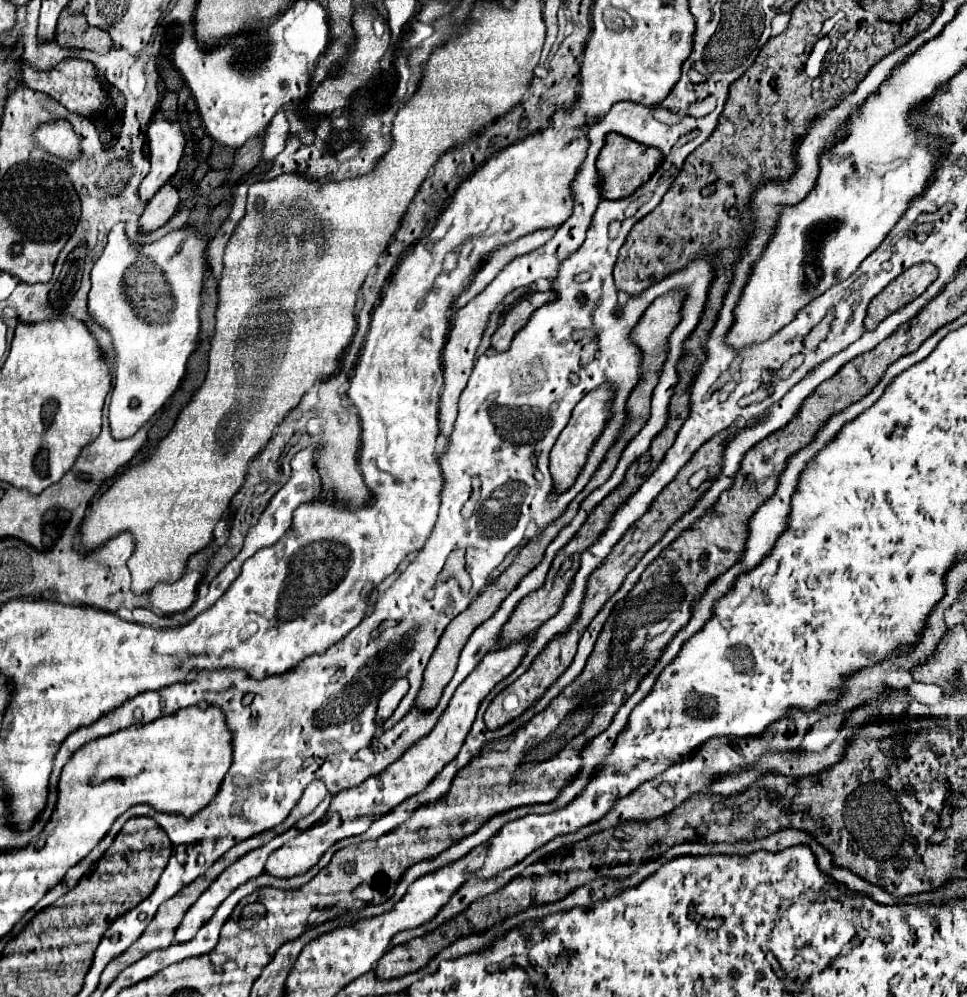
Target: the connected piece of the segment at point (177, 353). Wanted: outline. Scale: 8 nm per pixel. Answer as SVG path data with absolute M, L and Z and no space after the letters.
M118 223L112 227L110 235L108 235L108 243L100 255L100 259L94 263L94 269L92 269L92 289L88 293L88 309L90 309L90 315L110 331L112 339L114 339L114 365L116 365L116 377L114 377L114 391L112 391L112 401L110 401L110 413L108 413L108 421L110 421L110 429L112 429L112 437L114 439L128 439L132 437L168 399L170 395L178 389L178 383L180 379L184 377L186 373L186 361L188 357L192 355L192 351L196 349L196 343L198 343L198 333L200 333L200 307L202 307L202 283L204 283L204 251L206 251L206 243L198 237L198 233L194 229L178 229L178 231L170 231L166 237L162 237L160 241L156 243L150 243L150 245L142 245L142 247L134 247L126 233L124 233L124 225Z

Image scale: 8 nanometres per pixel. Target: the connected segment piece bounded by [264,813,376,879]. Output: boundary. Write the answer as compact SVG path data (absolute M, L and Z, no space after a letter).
M336 813L336 815L332 815L330 821L326 821L326 823L322 823L322 825L310 827L310 829L304 831L302 835L290 839L290 841L284 843L280 849L276 849L276 851L268 857L268 861L266 861L266 865L264 865L264 871L266 871L268 875L280 877L280 879L290 879L290 877L294 877L294 875L302 875L302 873L306 873L310 867L314 867L314 865L318 863L318 859L320 859L336 841L340 841L340 839L344 839L344 837L352 837L352 835L364 833L374 819L376 819L376 815L368 815L368 817L360 817L360 819L356 819L356 821L342 823L342 821L340 821L340 815Z

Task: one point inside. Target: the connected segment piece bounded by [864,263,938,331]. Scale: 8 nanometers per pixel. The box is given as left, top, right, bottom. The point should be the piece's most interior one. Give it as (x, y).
(914, 281)

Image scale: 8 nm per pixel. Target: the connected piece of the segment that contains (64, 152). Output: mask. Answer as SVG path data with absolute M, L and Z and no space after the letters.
M54 121L54 123L44 123L38 127L36 143L44 147L48 153L60 155L64 159L74 159L80 153L76 133L72 131L68 121Z

